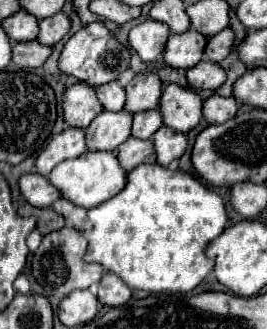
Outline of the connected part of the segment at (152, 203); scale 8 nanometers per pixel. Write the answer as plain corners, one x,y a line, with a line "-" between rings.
143,164
127,174
123,192
115,198
91,208
87,212
93,230
89,234
89,246
85,262
103,264
111,274
117,274
131,290
143,290
151,294
173,292
185,294
203,282
213,270
213,262
205,256
205,246
217,238
227,226
227,212
223,198
203,186
197,178
183,170
169,170
159,164

